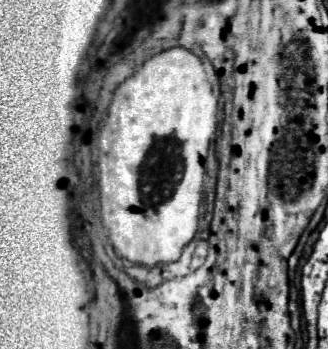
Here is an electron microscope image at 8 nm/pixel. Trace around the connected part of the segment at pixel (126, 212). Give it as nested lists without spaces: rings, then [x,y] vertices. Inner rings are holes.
[[[175,46],[169,50],[163,50],[155,56],[151,56],[149,60],[143,62],[143,66],[129,76],[113,94],[113,102],[109,106],[109,114],[105,120],[105,126],[99,134],[99,158],[97,158],[97,166],[99,166],[99,200],[101,200],[101,220],[103,226],[107,230],[107,236],[115,248],[115,254],[133,262],[133,264],[141,264],[141,266],[157,266],[163,262],[175,262],[181,256],[183,246],[187,246],[195,232],[197,232],[197,224],[199,224],[199,206],[201,206],[201,194],[203,194],[203,176],[205,176],[205,168],[203,168],[203,160],[207,156],[207,148],[209,142],[213,138],[213,134],[217,132],[217,98],[211,92],[211,82],[207,80],[205,68],[201,64],[201,60],[187,48]]]

